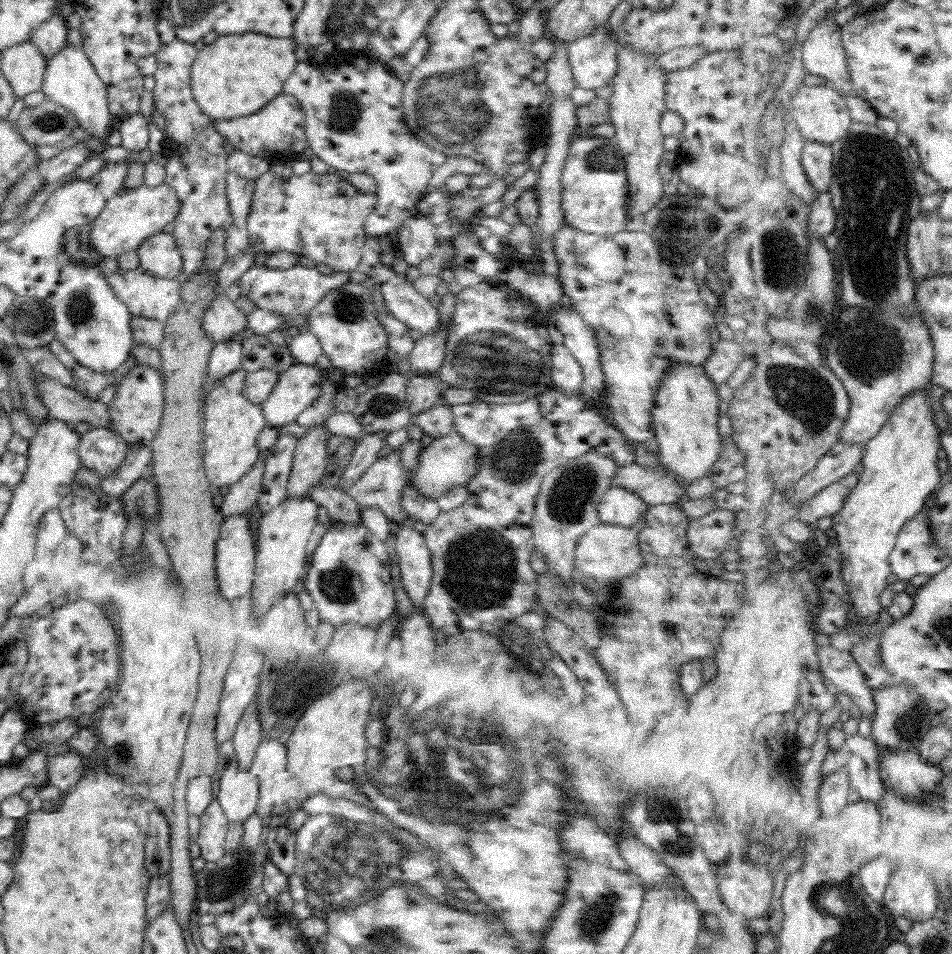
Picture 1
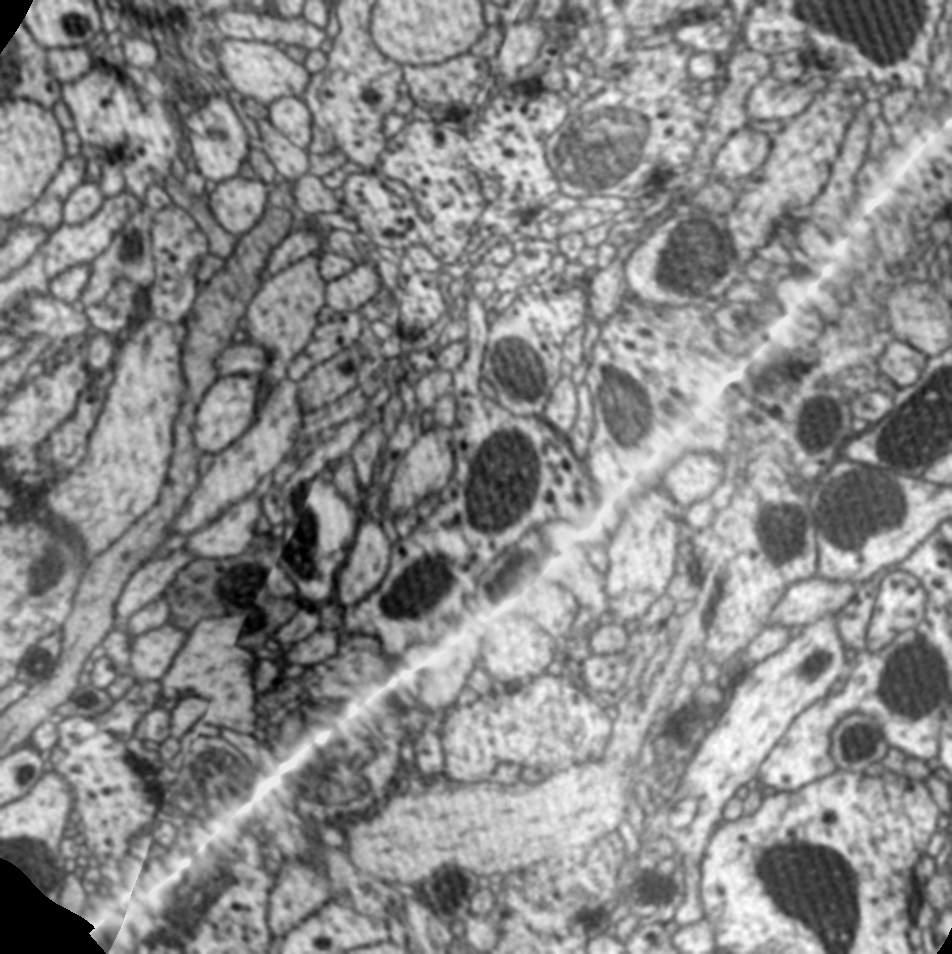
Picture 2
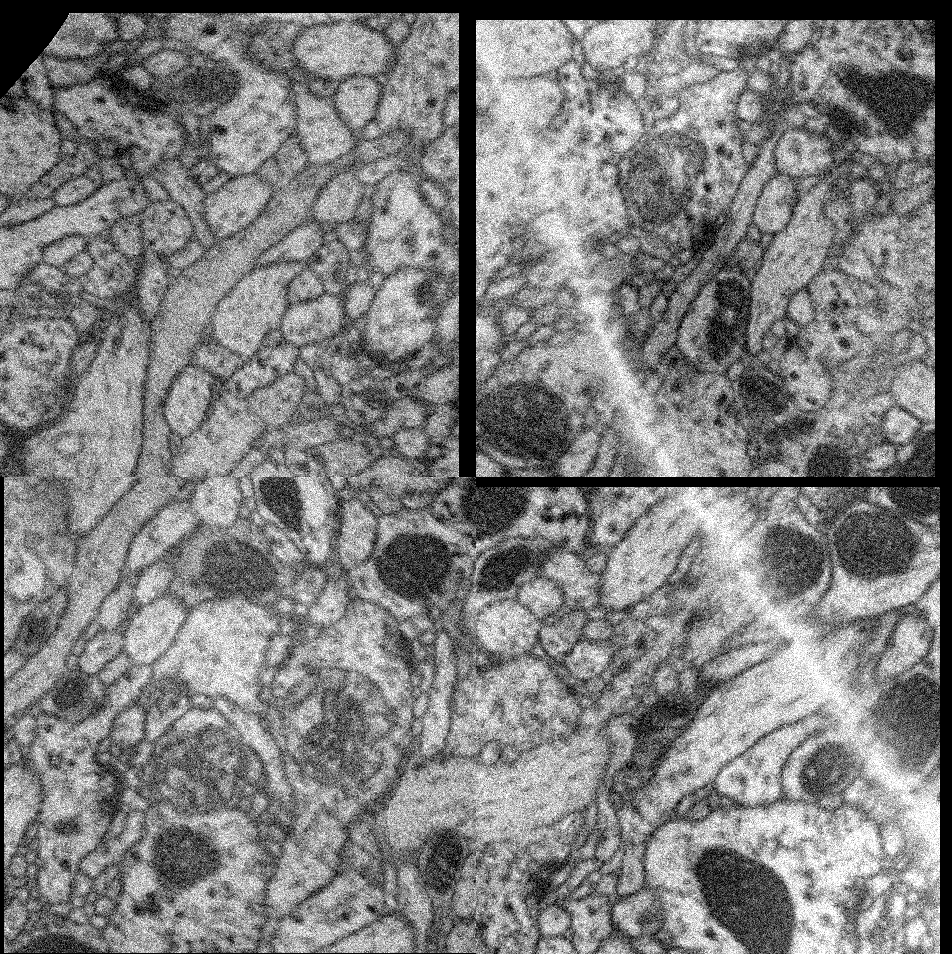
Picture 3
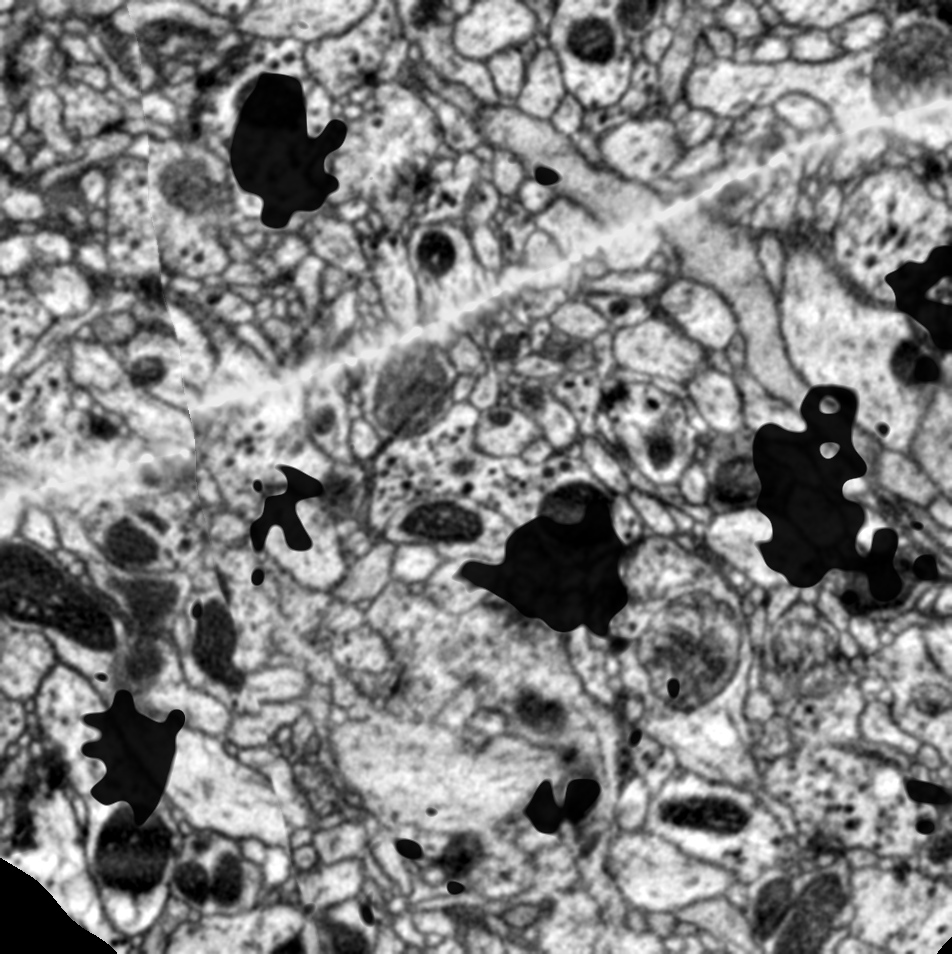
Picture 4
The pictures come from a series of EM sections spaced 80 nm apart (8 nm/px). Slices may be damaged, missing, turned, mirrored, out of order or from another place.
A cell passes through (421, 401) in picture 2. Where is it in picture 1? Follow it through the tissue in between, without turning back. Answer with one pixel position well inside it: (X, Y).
(421, 393)

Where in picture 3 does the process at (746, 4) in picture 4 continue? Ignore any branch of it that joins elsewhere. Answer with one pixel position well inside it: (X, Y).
(65, 169)

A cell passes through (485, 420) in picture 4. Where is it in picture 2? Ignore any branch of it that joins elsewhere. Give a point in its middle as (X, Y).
(429, 460)

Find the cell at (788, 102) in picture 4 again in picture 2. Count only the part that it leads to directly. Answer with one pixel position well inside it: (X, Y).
(69, 285)

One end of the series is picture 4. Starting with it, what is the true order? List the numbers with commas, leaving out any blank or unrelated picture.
4, 1, 3, 2

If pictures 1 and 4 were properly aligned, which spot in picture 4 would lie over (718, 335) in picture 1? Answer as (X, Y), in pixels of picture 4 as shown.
(222, 509)

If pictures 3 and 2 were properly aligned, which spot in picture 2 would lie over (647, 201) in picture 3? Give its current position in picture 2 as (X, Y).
(582, 171)

